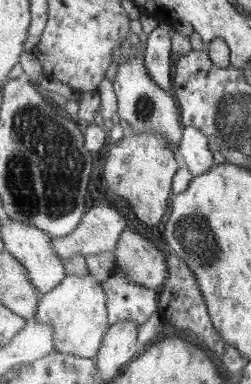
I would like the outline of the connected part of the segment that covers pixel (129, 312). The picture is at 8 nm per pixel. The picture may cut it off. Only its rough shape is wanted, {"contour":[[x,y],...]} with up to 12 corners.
{"contour":[[116,268],[105,284],[109,328],[144,324],[158,291]]}

